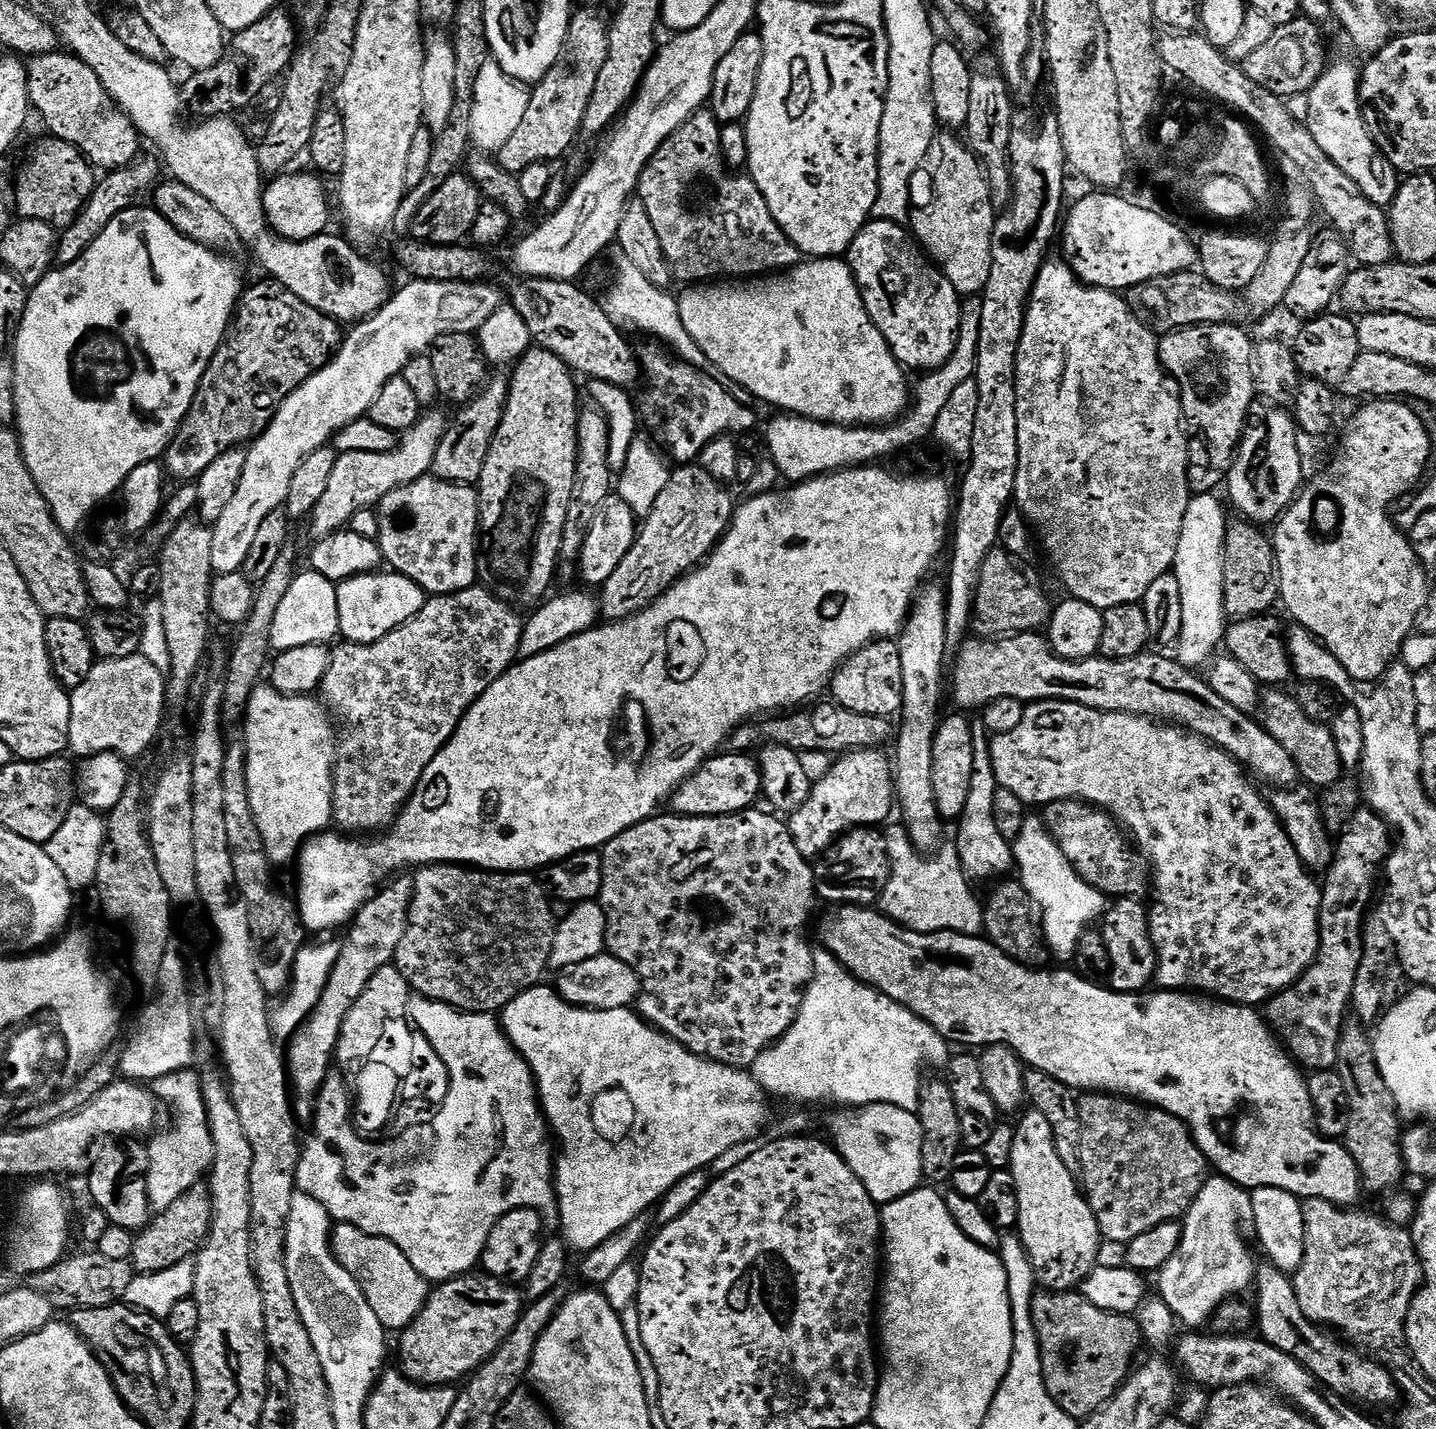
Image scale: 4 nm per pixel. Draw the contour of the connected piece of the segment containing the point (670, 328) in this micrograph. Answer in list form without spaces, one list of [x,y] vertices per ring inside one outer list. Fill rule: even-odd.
[[[616,250],[612,254],[612,268],[616,273],[612,276],[612,285],[609,286],[608,293],[602,296],[602,303],[606,314],[615,322],[617,328],[629,333],[645,332],[648,338],[655,338],[672,350],[684,348],[683,359],[695,366],[703,365],[705,358],[702,350],[698,350],[694,338],[690,338],[690,334],[686,334],[686,326],[682,326],[679,299],[675,295],[663,292],[658,285],[651,284],[647,274],[627,256],[627,251]]]

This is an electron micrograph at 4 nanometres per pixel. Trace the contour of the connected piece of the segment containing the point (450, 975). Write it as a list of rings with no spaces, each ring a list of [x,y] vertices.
[[[429,864],[415,873],[413,882],[412,904],[409,906],[408,928],[398,943],[394,965],[401,972],[402,978],[417,996],[424,996],[428,1000],[436,1000],[440,1004],[448,1004],[458,1008],[461,1012],[486,1012],[496,1014],[503,1010],[518,994],[528,988],[537,987],[544,976],[544,971],[549,971],[552,959],[552,939],[556,933],[557,921],[552,920],[550,897],[544,891],[544,885],[535,875],[528,872],[489,872],[462,864]]]

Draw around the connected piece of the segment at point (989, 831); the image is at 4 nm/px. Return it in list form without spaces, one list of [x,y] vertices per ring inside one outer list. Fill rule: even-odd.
[[[976,716],[971,719],[972,745],[974,746],[973,769],[970,776],[970,793],[966,798],[963,814],[958,817],[958,830],[954,843],[959,854],[960,864],[964,875],[971,881],[990,880],[1008,870],[1013,869],[1011,843],[1002,835],[994,821],[994,794],[999,788],[994,774],[990,733],[985,726],[983,717]]]

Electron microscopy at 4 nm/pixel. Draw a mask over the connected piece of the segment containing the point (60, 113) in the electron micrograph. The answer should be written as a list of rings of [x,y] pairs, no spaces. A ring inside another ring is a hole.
[[[67,50],[47,52],[41,56],[31,57],[27,61],[28,71],[28,98],[34,112],[44,119],[44,124],[49,128],[51,135],[58,140],[70,142],[75,148],[88,159],[93,169],[115,170],[124,168],[141,155],[142,137],[140,132],[130,122],[130,118],[110,98],[110,94],[102,86],[98,74],[73,56]]]

